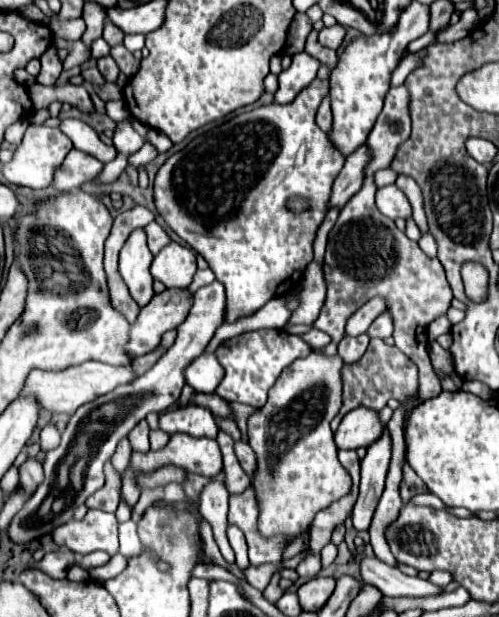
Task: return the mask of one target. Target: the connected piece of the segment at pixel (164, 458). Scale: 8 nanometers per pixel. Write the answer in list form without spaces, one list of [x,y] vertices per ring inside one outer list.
[[[171,434],[167,446],[163,446],[161,450],[149,450],[145,454],[139,454],[139,452],[131,452],[131,466],[125,471],[122,476],[122,496],[124,497],[128,506],[132,509],[139,500],[139,488],[137,488],[137,482],[135,482],[135,476],[143,470],[143,472],[153,472],[157,468],[163,468],[163,466],[181,466],[185,472],[191,472],[191,474],[199,474],[199,476],[205,476],[205,478],[215,478],[221,468],[223,468],[223,460],[221,460],[221,450],[219,450],[219,444],[215,440],[209,440],[209,438],[195,438],[195,436],[189,436],[189,434]]]

